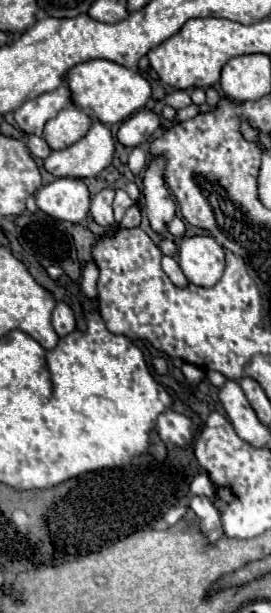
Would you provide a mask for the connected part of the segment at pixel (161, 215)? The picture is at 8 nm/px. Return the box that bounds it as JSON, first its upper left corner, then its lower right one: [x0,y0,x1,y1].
[143,158,175,232]

